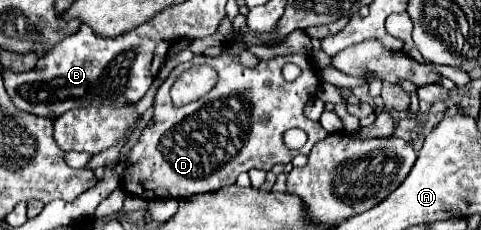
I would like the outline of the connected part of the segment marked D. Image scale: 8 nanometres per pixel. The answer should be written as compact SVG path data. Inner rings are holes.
M200 55L200 65L202 63L218 71L218 83L210 93L206 93L206 97L184 107L172 105L170 87L182 71L194 67L192 61L178 65L158 89L154 99L154 119L142 131L122 175L122 187L128 195L142 199L186 199L200 193L214 193L222 187L234 185L240 173L248 173L250 169L270 171L276 163L290 163L298 153L308 155L314 143L328 135L320 123L314 123L304 115L304 105L316 97L320 85L318 73L308 57L274 57L270 61L260 61L254 69L242 67L230 55ZM286 63L298 65L302 69L300 77L286 81L282 77L282 67ZM292 127L308 133L308 141L300 149L288 149L284 145L284 133Z

